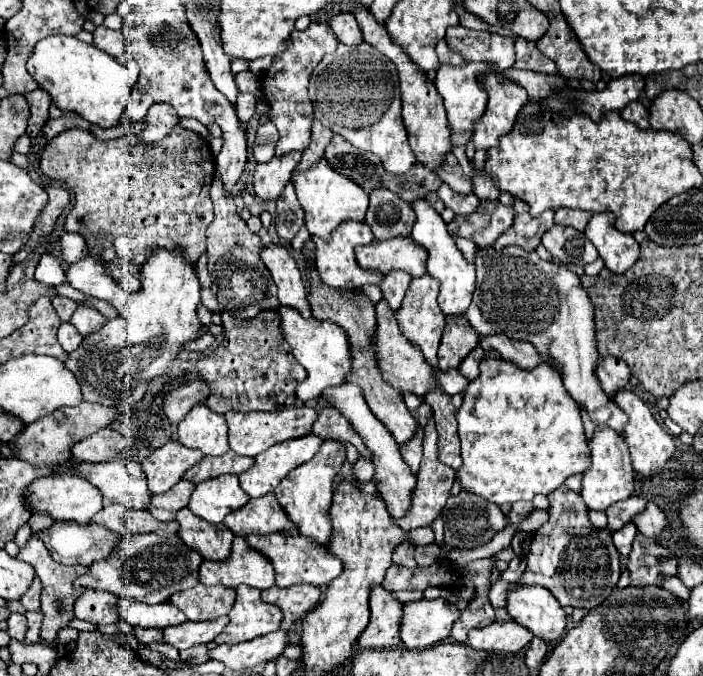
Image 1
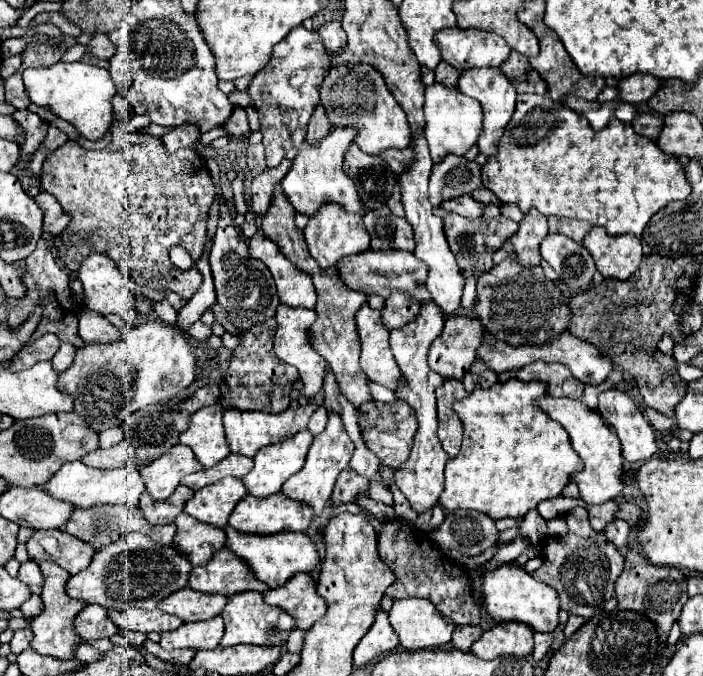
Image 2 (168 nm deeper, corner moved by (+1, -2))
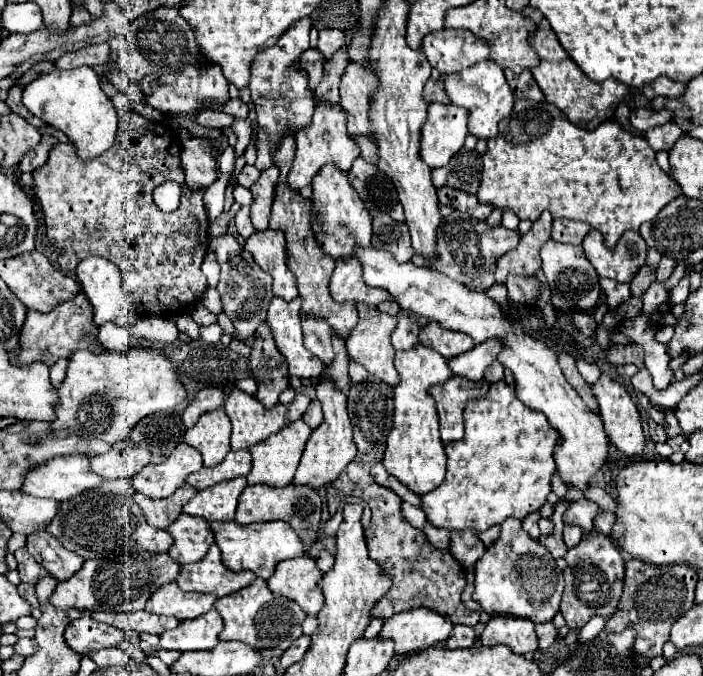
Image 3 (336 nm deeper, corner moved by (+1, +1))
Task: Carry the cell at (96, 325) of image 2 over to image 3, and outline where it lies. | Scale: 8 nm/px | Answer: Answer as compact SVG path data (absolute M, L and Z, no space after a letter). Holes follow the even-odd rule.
M104 323L98 329L98 343L106 349L106 351L118 351L118 353L126 353L132 347L132 333L124 327L112 325L112 323Z

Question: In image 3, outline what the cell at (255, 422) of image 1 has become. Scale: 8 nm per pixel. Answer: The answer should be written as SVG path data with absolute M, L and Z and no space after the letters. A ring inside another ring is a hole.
M234 387L234 389L228 393L228 399L226 399L226 403L224 403L224 411L226 411L226 415L228 415L230 421L232 421L232 441L230 441L232 449L250 449L252 445L264 441L268 435L280 431L280 427L284 427L284 425L288 425L288 423L292 423L292 421L296 421L296 419L302 419L302 415L304 415L304 411L308 409L310 401L312 401L310 395L298 393L298 395L294 397L294 401L288 403L288 405L278 403L278 405L274 405L272 409L266 409L256 397L252 397L252 395L248 395L248 393L244 393L244 391L240 391L240 389Z

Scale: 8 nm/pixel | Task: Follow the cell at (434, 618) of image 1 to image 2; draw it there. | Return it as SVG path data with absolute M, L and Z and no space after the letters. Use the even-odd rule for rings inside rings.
M426 598L394 600L390 624L404 650L424 650L450 644L454 624Z

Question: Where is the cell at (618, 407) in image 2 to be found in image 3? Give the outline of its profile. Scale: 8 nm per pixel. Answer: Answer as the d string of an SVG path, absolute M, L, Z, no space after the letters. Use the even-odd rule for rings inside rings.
M604 373L592 385L592 391L600 403L600 417L604 421L608 439L620 451L628 455L640 455L646 439L640 423L640 413L628 391Z

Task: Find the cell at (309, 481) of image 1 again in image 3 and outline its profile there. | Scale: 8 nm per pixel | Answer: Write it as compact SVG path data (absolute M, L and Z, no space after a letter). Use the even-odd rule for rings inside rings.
M322 375L318 379L316 397L322 403L324 421L320 427L316 427L312 431L292 483L294 485L312 485L314 489L320 489L320 485L328 485L330 481L334 481L340 475L340 471L356 457L356 445L352 439L352 425L350 425L350 417L346 411L346 395L340 389L336 389L334 379L330 375Z

